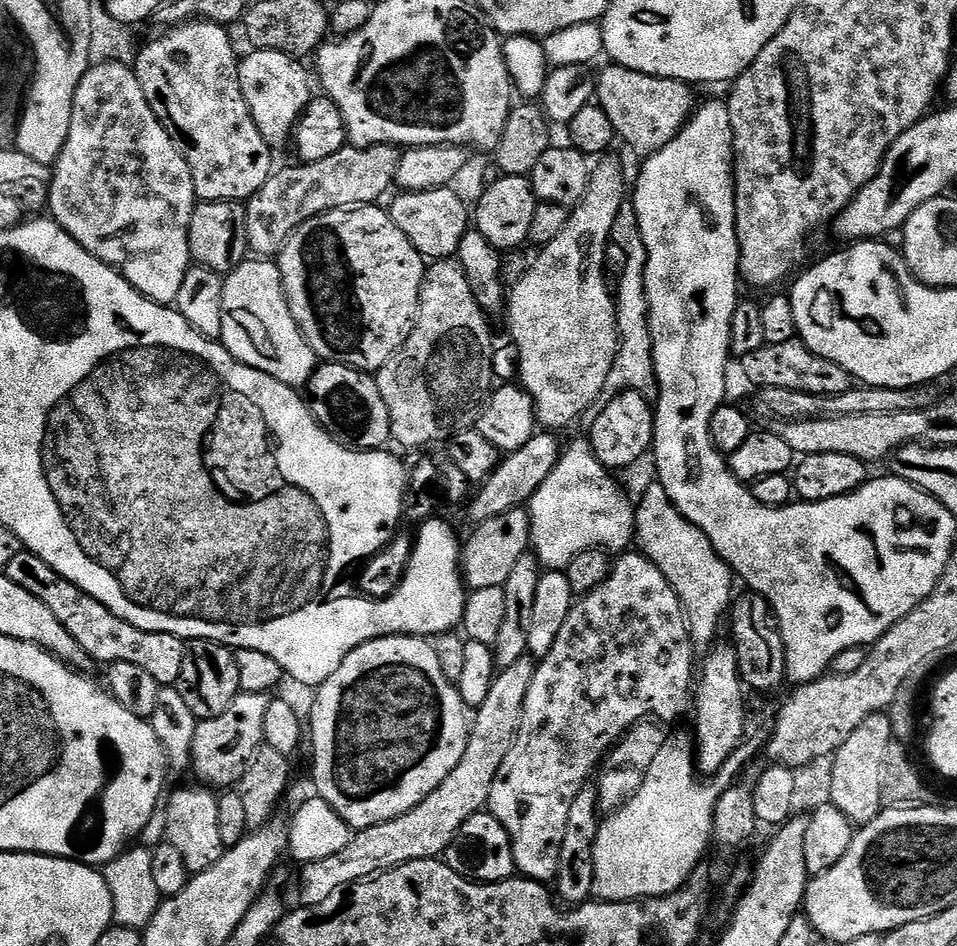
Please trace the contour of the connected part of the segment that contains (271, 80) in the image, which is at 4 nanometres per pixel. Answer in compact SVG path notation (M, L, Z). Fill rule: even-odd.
M272 49L252 50L249 53L240 61L242 94L246 94L246 102L262 138L273 149L279 150L287 140L289 143L293 139L296 123L314 98L314 80L300 65L303 63L290 53Z

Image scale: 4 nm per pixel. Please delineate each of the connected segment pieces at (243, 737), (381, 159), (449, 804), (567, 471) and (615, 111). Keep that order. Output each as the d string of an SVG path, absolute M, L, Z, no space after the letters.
M241 692L222 714L197 723L190 768L193 774L195 772L199 783L218 790L232 788L239 783L264 744L266 711L269 710L270 700L267 693L260 695Z
M375 144L369 148L353 148L351 146L346 146L342 150L338 150L338 154L330 154L330 158L322 158L318 162L313 164L306 164L303 162L297 163L297 168L284 168L281 170L273 171L272 175L268 177L268 181L262 186L262 190L258 190L251 196L251 198L246 201L246 207L248 209L248 247L257 257L260 258L276 258L279 257L280 252L286 246L286 242L291 236L296 233L298 226L302 226L302 222L306 222L310 218L314 218L318 214L326 214L327 212L333 212L339 208L363 208L365 206L375 205L380 202L380 199L384 195L387 197L389 193L393 191L396 184L396 175L400 169L400 157L402 155L401 149L399 147L390 144Z
M529 655L518 658L514 666L499 669L490 686L490 694L486 694L486 702L475 709L474 723L468 729L468 745L466 754L462 754L462 762L454 766L451 774L421 804L406 814L369 828L361 828L343 850L338 850L338 854L330 854L330 858L303 865L299 869L299 903L318 906L318 902L330 898L334 890L358 880L367 880L406 862L443 857L444 851L450 842L454 842L458 830L462 830L468 819L487 809L494 778L498 778L498 770L502 770L502 762L506 762L506 754L510 754L520 732L526 690L530 690L535 673L536 664Z
M587 439L576 440L572 446L563 451L559 463L556 464L554 470L550 472L550 478L546 478L546 482L542 482L542 486L538 486L538 490L533 494L531 500L528 501L526 507L528 509L528 517L530 518L530 530L532 531L532 542L530 545L531 551L534 553L541 565L548 570L566 570L574 558L583 551L590 551L594 549L605 549L612 554L620 554L625 550L633 547L636 538L636 509L633 501L628 501L626 493L620 489L620 484L615 480L613 473L602 466L602 462L598 462L598 458L594 454L591 443Z
M608 66L604 73L601 71L596 84L596 100L616 128L617 137L621 141L624 139L634 151L644 152L643 154L662 150L677 134L683 131L694 112L692 92L693 89L689 85L683 84L681 80L647 76L619 66Z

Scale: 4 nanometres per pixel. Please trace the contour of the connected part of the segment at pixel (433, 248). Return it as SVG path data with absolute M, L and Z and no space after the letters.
M449 186L422 192L401 191L400 196L391 197L390 211L394 226L398 226L398 230L410 238L421 256L432 262L455 257L460 251L462 238L470 232L469 205L468 208L464 205L463 198L454 189Z

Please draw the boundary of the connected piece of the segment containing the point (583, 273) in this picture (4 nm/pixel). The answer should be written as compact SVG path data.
M601 159L600 165L592 168L592 181L588 184L586 194L575 205L574 211L569 215L566 222L566 230L562 230L562 234L558 234L558 238L554 238L554 242L543 245L539 249L540 257L531 261L528 272L522 278L522 282L518 282L510 292L510 301L506 308L508 312L508 328L512 331L512 340L516 343L516 348L520 351L520 377L519 383L524 391L529 392L532 400L536 403L536 418L541 425L544 424L545 429L556 430L552 428L564 428L567 424L575 425L580 415L590 407L592 403L599 398L601 390L606 386L606 380L610 376L612 367L615 364L616 356L620 352L620 330L617 320L617 301L614 299L614 292L608 289L608 280L604 277L604 260L608 256L608 248L612 240L612 231L614 230L615 219L618 218L618 212L622 210L622 206L630 196L630 180L624 177L624 168L616 160Z

